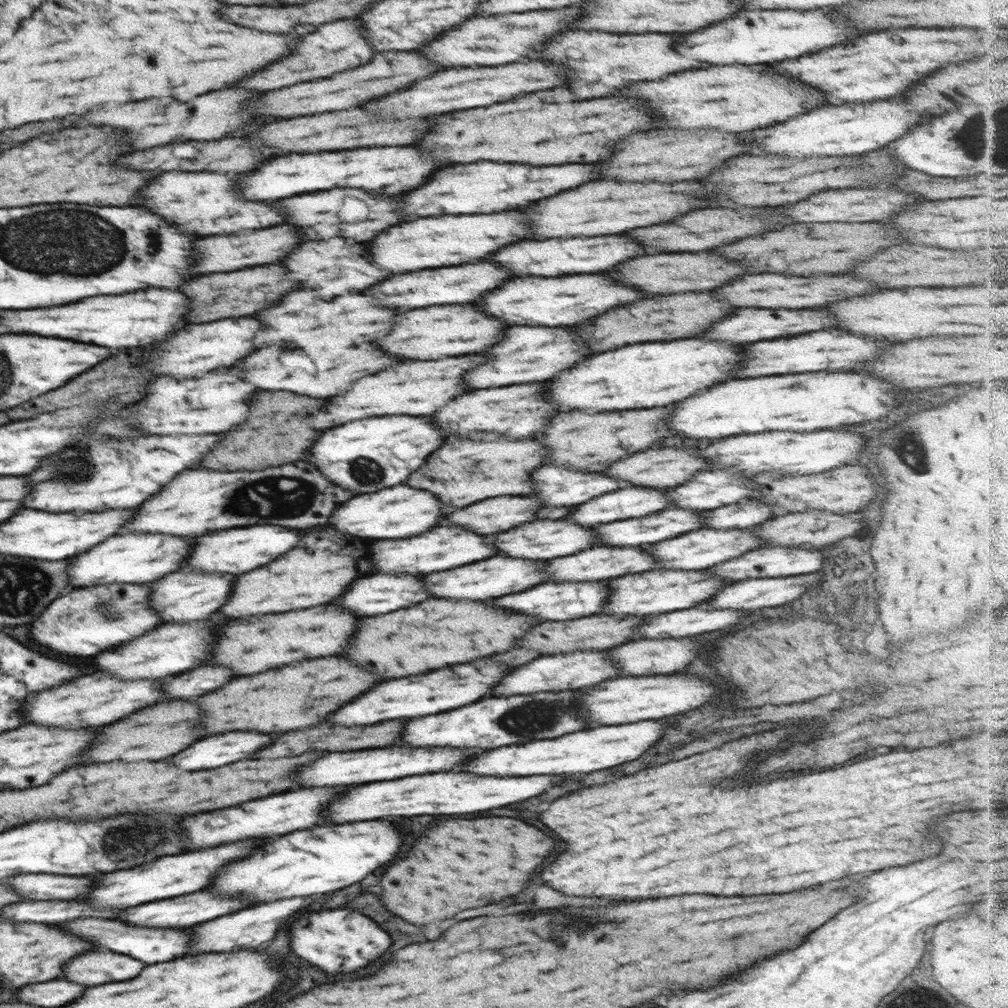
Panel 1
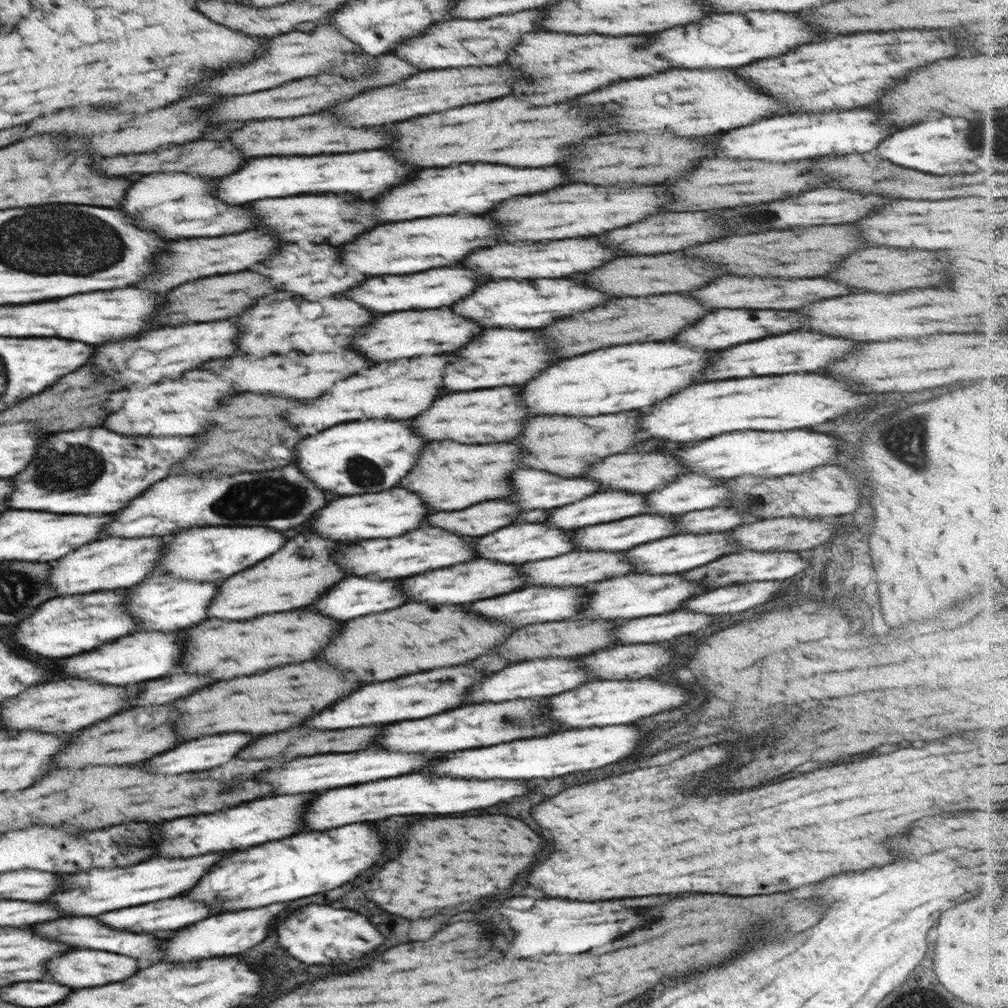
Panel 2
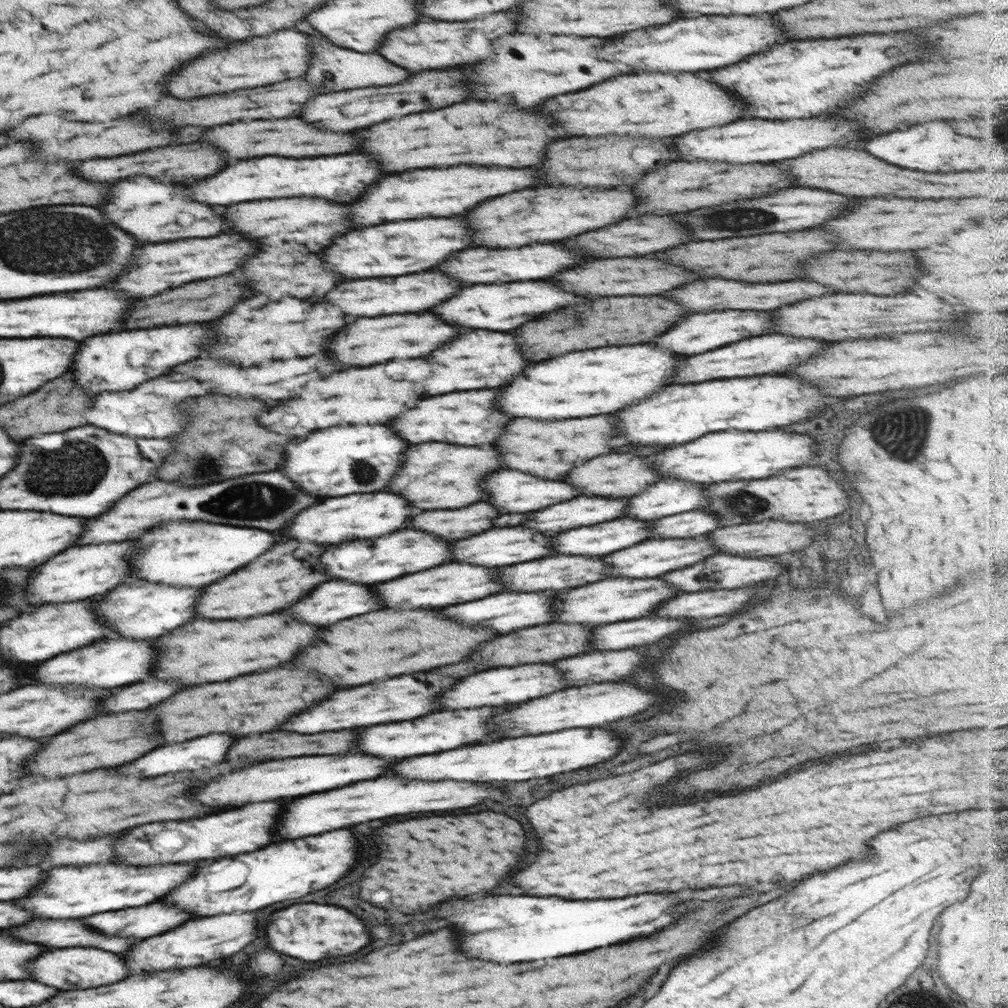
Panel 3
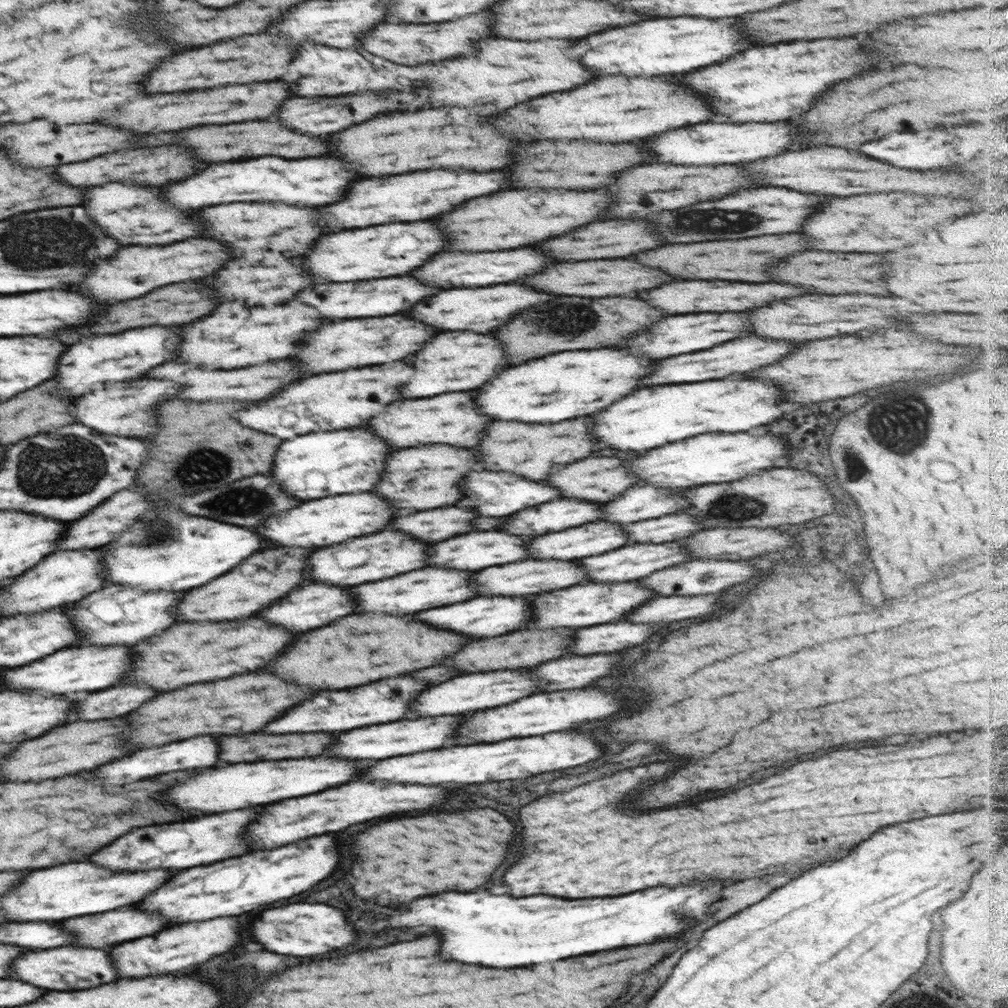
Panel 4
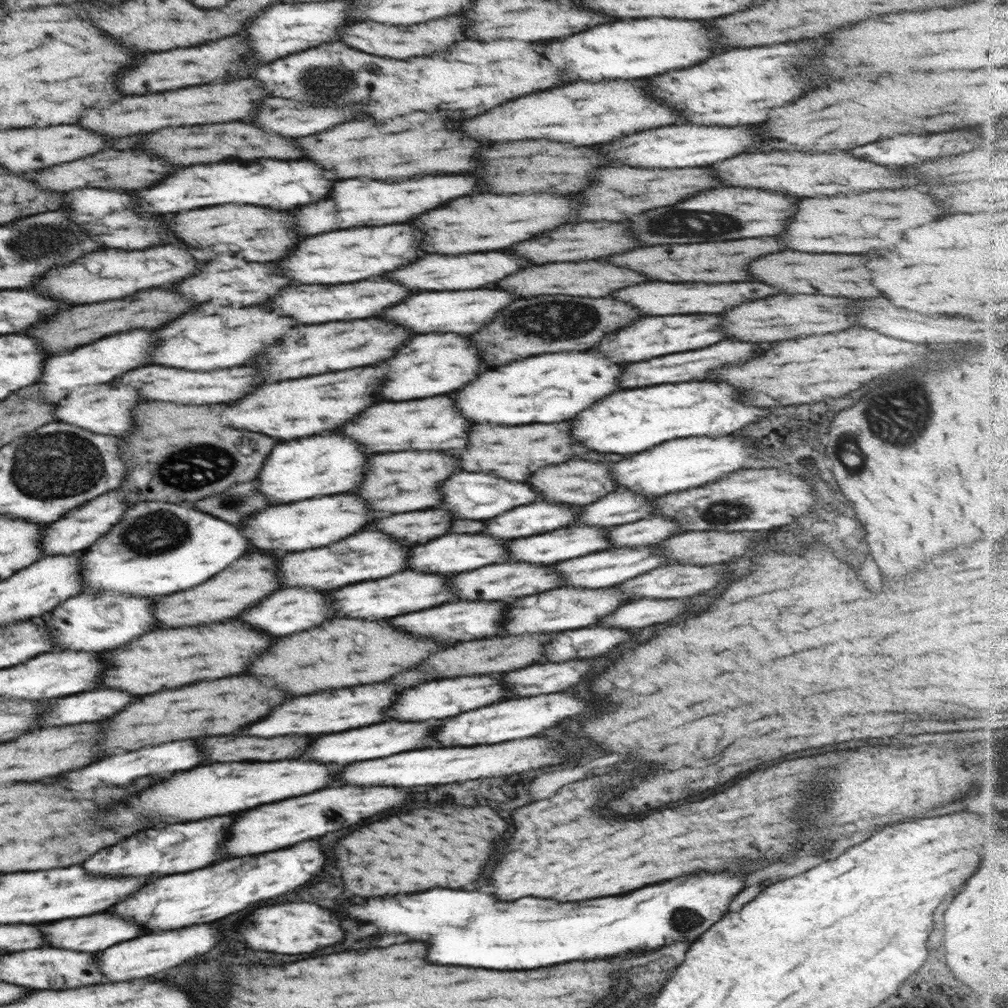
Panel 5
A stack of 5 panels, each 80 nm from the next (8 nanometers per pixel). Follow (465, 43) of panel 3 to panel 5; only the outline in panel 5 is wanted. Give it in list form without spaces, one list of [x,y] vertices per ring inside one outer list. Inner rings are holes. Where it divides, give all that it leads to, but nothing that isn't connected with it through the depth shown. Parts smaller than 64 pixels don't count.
[[[460,16],[440,18],[436,22],[420,22],[414,26],[384,26],[372,21],[356,21],[346,23],[343,29],[339,30],[339,40],[346,46],[364,51],[366,54],[406,60],[410,56],[432,54],[436,50],[450,48],[458,38],[462,38],[464,26],[466,26],[466,18],[460,18]]]

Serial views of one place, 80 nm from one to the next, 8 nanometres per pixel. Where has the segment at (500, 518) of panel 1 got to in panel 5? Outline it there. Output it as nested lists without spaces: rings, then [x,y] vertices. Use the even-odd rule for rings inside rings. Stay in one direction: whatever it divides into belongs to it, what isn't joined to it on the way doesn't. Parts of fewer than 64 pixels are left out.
[[[418,510],[388,518],[376,518],[368,528],[380,530],[392,536],[396,542],[406,542],[406,546],[410,546],[444,536],[450,530],[450,524],[452,516],[446,510]]]

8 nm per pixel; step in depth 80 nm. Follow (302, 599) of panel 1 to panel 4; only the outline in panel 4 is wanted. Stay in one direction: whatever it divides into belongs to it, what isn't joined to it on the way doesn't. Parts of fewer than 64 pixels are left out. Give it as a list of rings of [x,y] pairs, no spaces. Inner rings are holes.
[[[272,548],[258,554],[252,554],[240,566],[232,568],[228,574],[208,582],[208,586],[200,586],[182,596],[180,604],[176,606],[176,618],[180,622],[222,622],[222,620],[236,620],[252,616],[264,610],[268,604],[276,602],[290,590],[302,586],[304,582],[304,562],[310,550],[284,550]]]

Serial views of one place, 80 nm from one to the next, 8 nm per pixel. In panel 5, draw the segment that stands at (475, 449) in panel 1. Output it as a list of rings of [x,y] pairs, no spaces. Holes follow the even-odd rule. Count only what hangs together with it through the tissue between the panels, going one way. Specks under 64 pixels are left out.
[[[388,452],[388,454],[374,454],[372,462],[368,462],[368,470],[364,482],[356,490],[356,496],[368,498],[370,510],[384,510],[384,512],[412,512],[412,510],[426,510],[430,506],[440,504],[438,484],[444,482],[450,474],[456,472],[456,458],[444,452]]]

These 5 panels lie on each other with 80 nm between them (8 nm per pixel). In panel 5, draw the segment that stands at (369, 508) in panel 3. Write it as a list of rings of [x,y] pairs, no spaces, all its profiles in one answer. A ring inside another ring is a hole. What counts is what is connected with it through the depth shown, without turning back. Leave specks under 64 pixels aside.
[[[338,494],[338,496],[312,498],[312,500],[300,500],[292,504],[264,508],[252,514],[252,518],[244,518],[240,530],[244,530],[248,542],[258,550],[298,552],[298,550],[320,548],[338,542],[344,536],[364,530],[364,526],[368,526],[372,520],[374,520],[374,512],[366,508],[366,502],[362,498]]]

